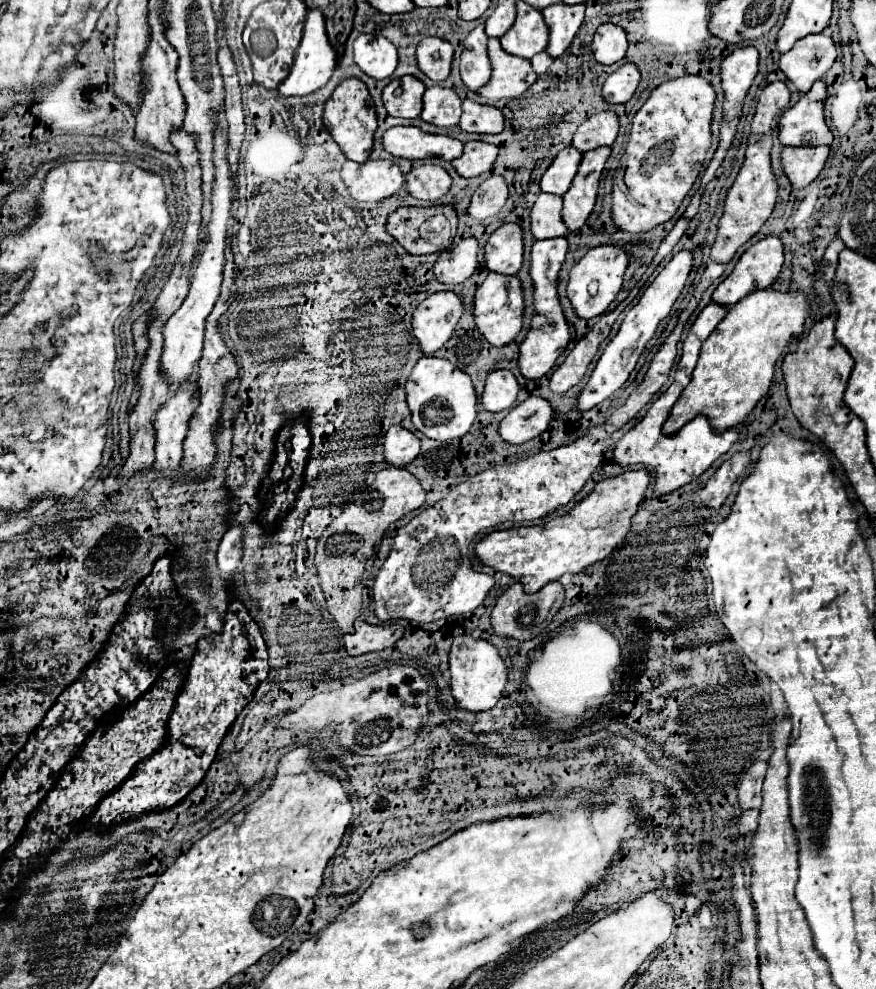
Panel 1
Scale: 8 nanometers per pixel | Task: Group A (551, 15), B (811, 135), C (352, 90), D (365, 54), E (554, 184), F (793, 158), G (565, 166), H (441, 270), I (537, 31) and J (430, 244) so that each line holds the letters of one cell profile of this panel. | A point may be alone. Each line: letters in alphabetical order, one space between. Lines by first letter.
A
B
C
D
E G
F
H
I
J

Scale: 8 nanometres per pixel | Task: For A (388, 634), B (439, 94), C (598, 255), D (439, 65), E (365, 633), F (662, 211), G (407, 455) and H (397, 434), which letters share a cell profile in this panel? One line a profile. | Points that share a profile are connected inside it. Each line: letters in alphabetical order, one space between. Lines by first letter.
A E
B
C
D
F
G H

